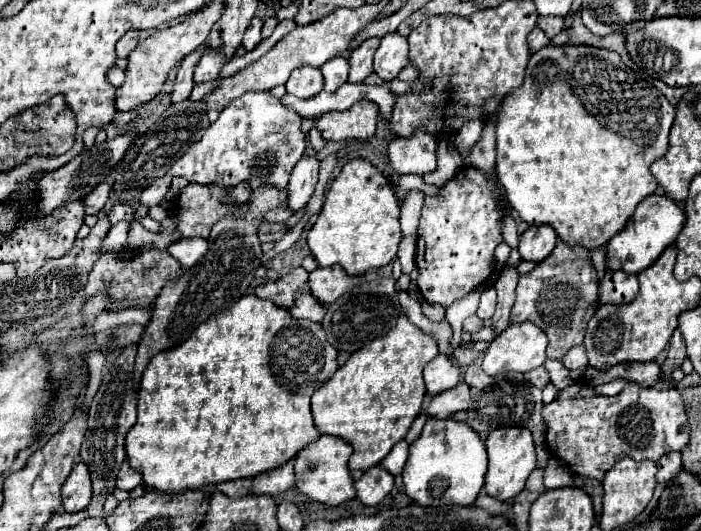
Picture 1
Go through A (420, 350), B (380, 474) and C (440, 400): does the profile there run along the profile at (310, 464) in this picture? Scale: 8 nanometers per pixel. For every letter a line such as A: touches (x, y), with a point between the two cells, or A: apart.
A: touches (344, 440)
B: touches (355, 489)
C: apart

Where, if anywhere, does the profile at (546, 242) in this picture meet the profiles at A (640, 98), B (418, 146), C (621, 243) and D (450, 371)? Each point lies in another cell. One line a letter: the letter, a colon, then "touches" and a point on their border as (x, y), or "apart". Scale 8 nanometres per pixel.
A: touches (548, 225)
B: apart
C: apart
D: apart

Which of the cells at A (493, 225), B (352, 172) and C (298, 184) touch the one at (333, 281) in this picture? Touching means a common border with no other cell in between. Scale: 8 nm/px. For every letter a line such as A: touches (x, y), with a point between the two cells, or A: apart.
A: apart
B: touches (342, 268)
C: apart

